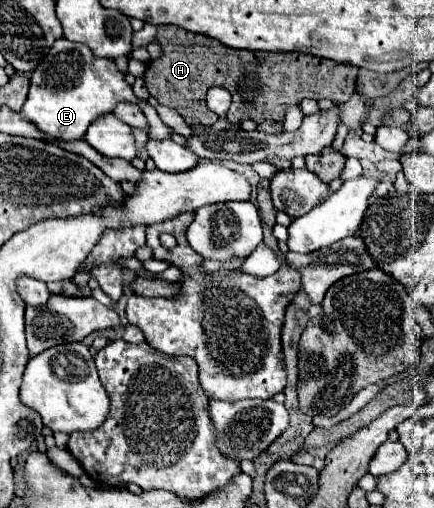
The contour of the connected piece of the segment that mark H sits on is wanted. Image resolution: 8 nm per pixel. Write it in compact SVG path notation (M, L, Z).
M165 25L157 33L157 41L163 49L163 55L147 65L145 71L145 85L149 93L159 101L159 105L167 105L175 109L189 125L215 125L217 113L213 113L207 103L205 95L209 87L225 87L233 95L233 103L227 111L227 119L231 123L241 123L243 113L245 119L253 119L255 123L261 123L265 119L271 121L283 121L285 109L293 103L301 103L305 97L309 99L331 99L333 103L349 101L349 97L355 91L355 79L357 79L357 67L343 65L331 59L319 59L315 55L303 55L303 53L269 53L269 51L247 51L247 49L231 49L217 39L211 39L207 35L191 33L177 25Z

